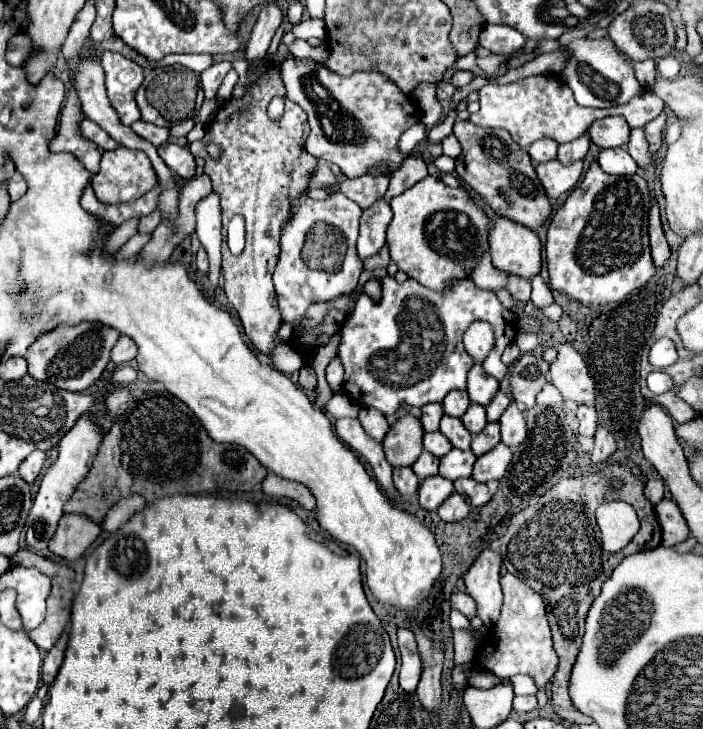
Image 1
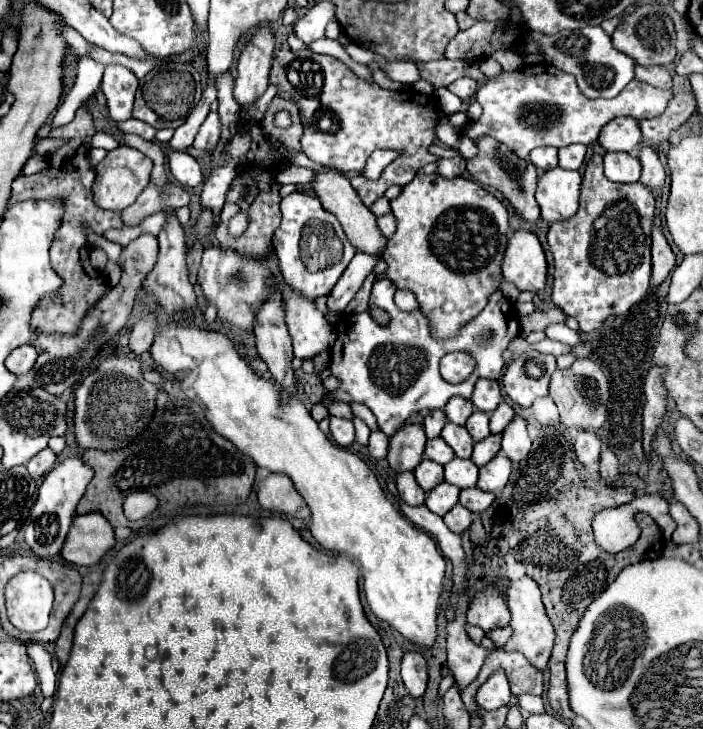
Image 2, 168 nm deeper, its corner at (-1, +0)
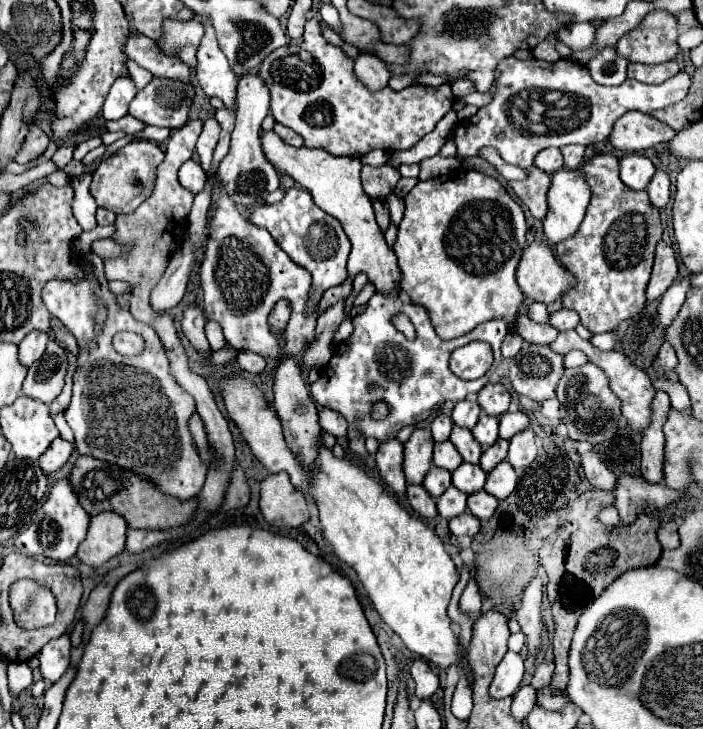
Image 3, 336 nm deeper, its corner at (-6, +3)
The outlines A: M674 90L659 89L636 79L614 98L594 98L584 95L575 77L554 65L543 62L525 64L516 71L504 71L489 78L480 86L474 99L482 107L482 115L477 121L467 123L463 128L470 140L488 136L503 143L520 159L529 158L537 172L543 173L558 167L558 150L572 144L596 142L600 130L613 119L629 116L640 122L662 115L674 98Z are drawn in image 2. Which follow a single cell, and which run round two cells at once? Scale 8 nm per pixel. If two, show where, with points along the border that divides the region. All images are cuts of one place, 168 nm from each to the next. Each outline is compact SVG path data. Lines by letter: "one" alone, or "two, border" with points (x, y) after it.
A: two, border (558, 149), (550, 145), (540, 146), (533, 149), (528, 155), (529, 157)

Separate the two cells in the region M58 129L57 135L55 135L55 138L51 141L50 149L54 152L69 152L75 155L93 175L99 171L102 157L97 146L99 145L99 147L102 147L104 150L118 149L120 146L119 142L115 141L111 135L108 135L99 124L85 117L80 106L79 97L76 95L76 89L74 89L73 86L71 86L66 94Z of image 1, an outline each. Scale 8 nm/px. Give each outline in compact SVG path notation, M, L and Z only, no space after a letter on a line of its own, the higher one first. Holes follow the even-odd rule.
M71 86L62 106L59 130L51 141L50 149L54 152L69 152L75 155L94 175L99 171L102 154L96 144L86 139L81 132L80 123L84 117L76 89Z
M84 117L80 123L80 129L86 139L89 139L91 142L95 143L96 146L102 147L104 150L113 150L118 149L120 144L115 141L111 135L108 135L106 131L99 126L99 124Z

